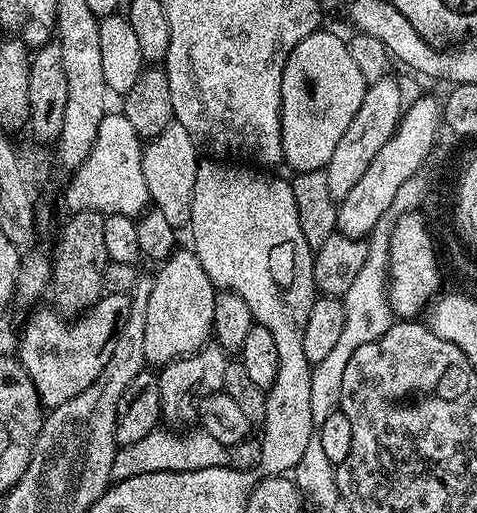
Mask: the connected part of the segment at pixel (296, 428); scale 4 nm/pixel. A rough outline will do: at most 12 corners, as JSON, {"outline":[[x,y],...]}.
{"outline":[[198,162],[191,249],[279,352],[260,470],[315,439],[314,251],[293,184]]}

